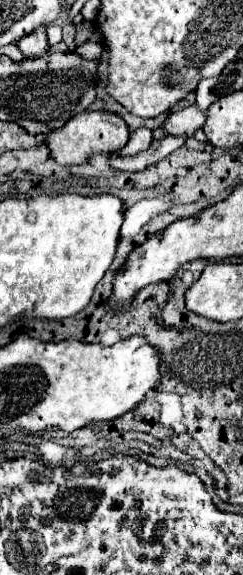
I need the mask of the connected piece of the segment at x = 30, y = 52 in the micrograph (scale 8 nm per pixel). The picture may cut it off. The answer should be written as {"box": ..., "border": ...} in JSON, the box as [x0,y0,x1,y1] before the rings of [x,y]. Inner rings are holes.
{"box":[17,28,49,58],"border":[[[37,28],[33,30],[29,36],[21,38],[17,42],[19,50],[27,56],[27,58],[37,58],[37,56],[43,56],[45,52],[49,52],[49,40],[47,40],[47,34],[45,34],[45,28]]]}

